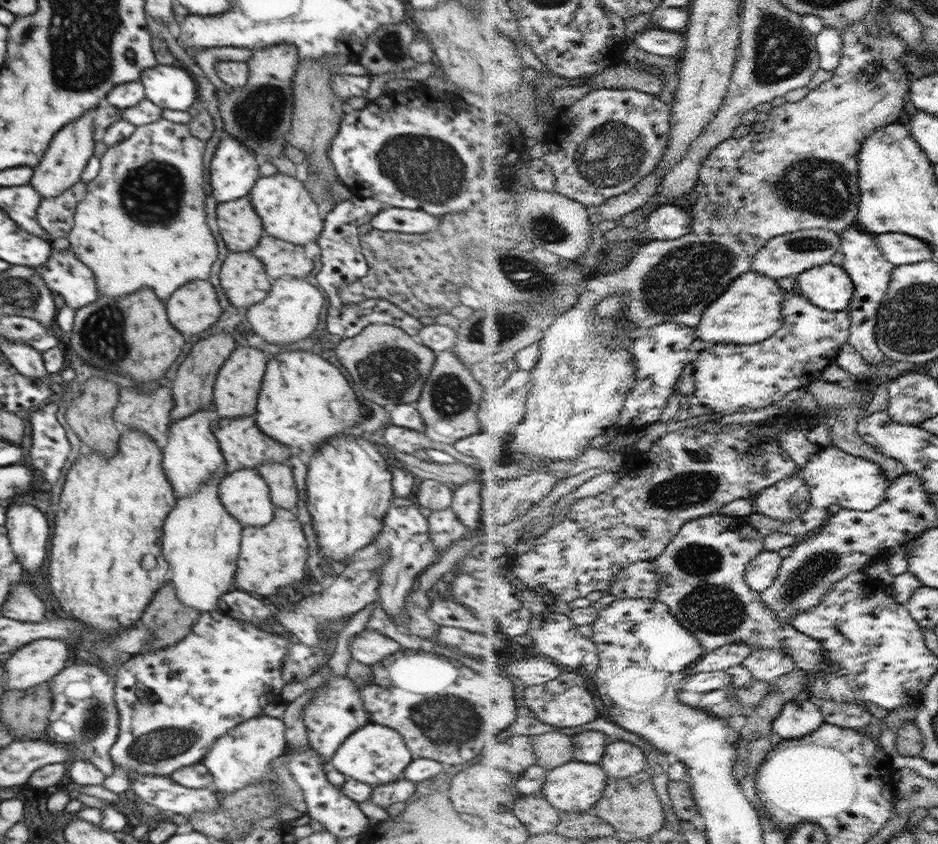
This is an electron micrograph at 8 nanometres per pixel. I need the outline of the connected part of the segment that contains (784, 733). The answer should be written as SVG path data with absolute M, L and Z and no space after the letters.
M800 697L790 700L782 708L782 713L773 721L772 728L783 740L791 740L809 736L825 722L822 708L813 700Z

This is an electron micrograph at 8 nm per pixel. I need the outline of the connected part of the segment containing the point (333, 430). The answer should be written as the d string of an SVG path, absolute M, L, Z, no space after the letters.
M299 347L273 355L266 362L256 400L253 421L259 432L289 448L299 448L306 455L313 454L311 450L327 438L341 438L339 434L359 438L362 434L357 425L361 421L361 408L357 410L357 400L347 380L333 364Z

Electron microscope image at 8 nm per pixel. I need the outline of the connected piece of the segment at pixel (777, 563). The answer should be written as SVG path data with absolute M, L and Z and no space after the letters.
M764 550L746 568L746 581L757 592L765 592L777 578L783 559L778 551Z

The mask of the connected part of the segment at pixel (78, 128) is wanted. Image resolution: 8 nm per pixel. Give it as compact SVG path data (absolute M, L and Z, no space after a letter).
M91 111L70 120L53 135L48 147L43 153L42 159L33 170L29 184L40 194L41 198L57 196L72 184L79 183L83 167L92 155L94 143L94 124L92 123Z

